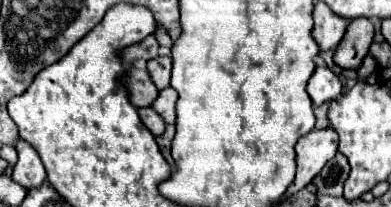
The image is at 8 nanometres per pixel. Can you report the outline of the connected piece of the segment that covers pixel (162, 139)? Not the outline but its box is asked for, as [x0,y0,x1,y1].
[156,125,176,169]

